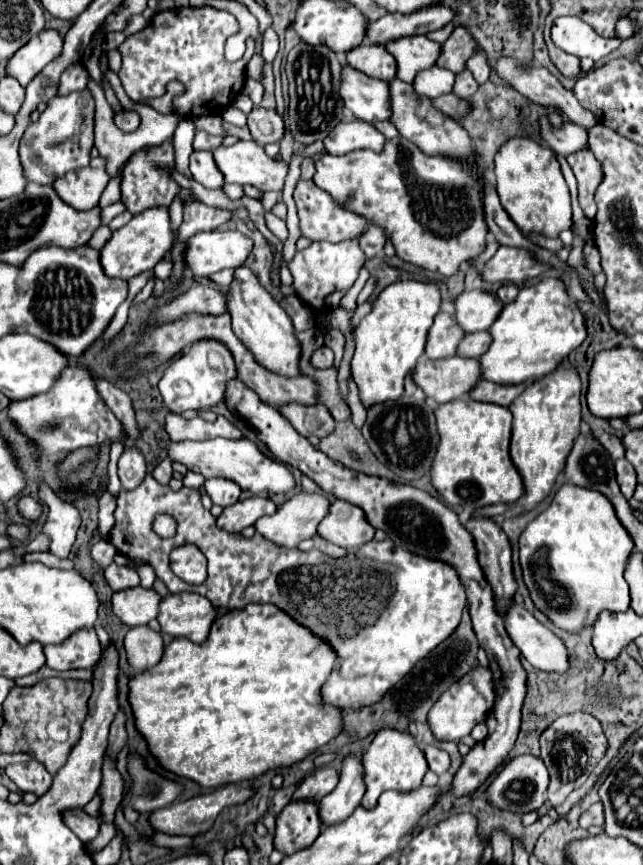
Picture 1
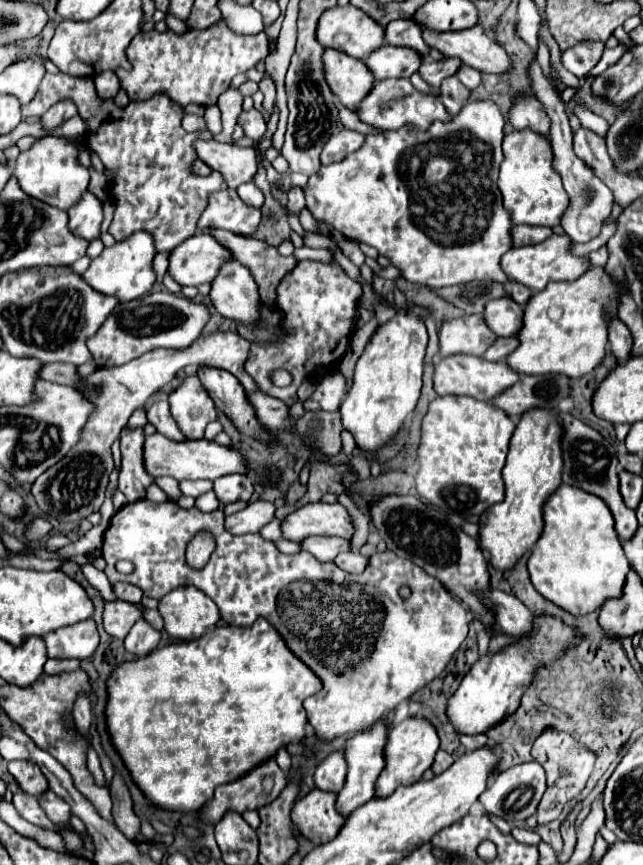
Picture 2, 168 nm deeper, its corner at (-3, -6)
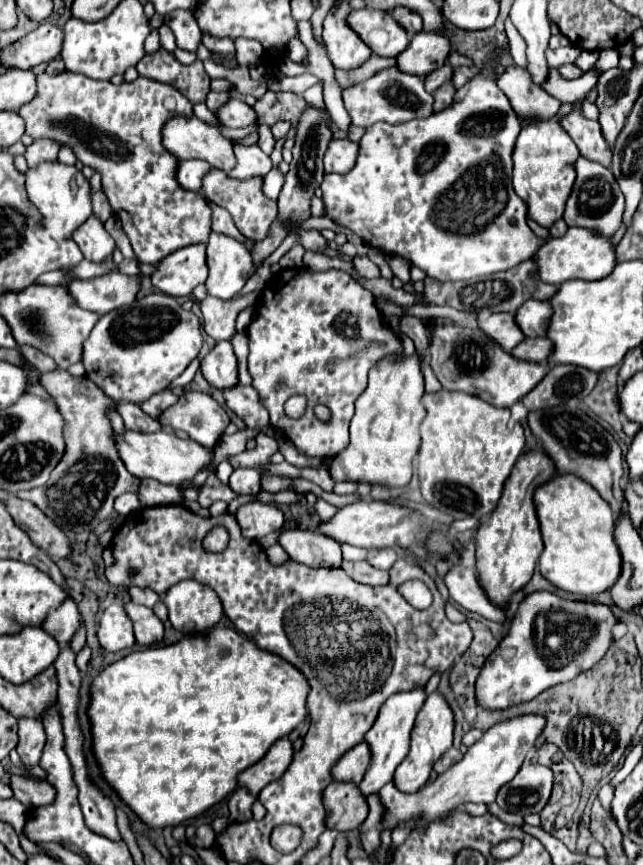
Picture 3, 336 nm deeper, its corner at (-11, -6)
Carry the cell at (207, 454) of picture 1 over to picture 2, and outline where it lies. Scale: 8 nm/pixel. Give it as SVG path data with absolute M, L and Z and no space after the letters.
M151 434L145 436L143 444L143 464L145 470L153 476L171 476L175 480L215 480L225 474L235 474L235 472L247 472L245 468L245 458L237 450L223 448L215 442L207 440L185 440L185 442L175 442L165 438L163 434Z

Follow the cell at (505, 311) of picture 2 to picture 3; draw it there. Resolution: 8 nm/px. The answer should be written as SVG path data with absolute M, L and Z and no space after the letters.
M531 300L525 302L517 312L515 312L515 322L519 322L519 328L523 334L529 338L533 336L545 336L547 324L551 320L551 304L541 302L541 300Z

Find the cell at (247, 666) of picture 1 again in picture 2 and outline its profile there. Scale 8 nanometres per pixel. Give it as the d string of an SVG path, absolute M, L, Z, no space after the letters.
M259 618L259 622L255 622L255 626L249 626L249 628L237 628L237 626L219 628L217 626L217 628L211 628L207 634L203 634L199 640L173 642L163 648L155 648L151 654L143 658L135 658L131 662L119 664L111 672L111 678L107 678L105 720L107 720L107 732L111 736L113 748L119 752L125 768L131 774L133 784L143 792L149 804L161 810L171 810L171 812L195 812L213 798L213 790L219 784L227 784L233 778L243 776L247 770L251 770L259 762L275 756L279 746L285 746L293 740L301 740L305 736L305 724L307 724L303 700L317 692L319 692L319 678L315 678L315 674L311 674L311 670L307 670L307 666L303 666L303 662L299 662L299 658L295 658L295 654L291 654L287 646L283 646L283 638L275 634L275 628L267 620Z

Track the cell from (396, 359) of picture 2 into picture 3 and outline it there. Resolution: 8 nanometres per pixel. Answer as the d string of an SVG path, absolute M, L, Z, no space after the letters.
M417 352L413 356L405 354L387 354L381 358L375 368L371 368L369 384L365 392L355 402L355 416L351 420L351 444L339 452L329 472L335 482L343 480L357 480L357 482L371 482L371 484L385 484L385 486L405 486L411 480L411 460L419 448L419 424L425 416L421 398L425 394L425 378L423 378L423 356Z

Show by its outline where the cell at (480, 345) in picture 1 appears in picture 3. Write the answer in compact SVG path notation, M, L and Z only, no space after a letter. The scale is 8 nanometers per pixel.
M525 338L511 350L511 354L519 360L531 360L531 362L545 362L551 352L551 342L547 338Z

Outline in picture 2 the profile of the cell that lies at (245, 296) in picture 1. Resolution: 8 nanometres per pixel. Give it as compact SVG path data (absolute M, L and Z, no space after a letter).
M231 258L221 264L219 274L211 282L209 298L215 310L231 320L245 324L260 318L260 298L251 270L239 260Z

